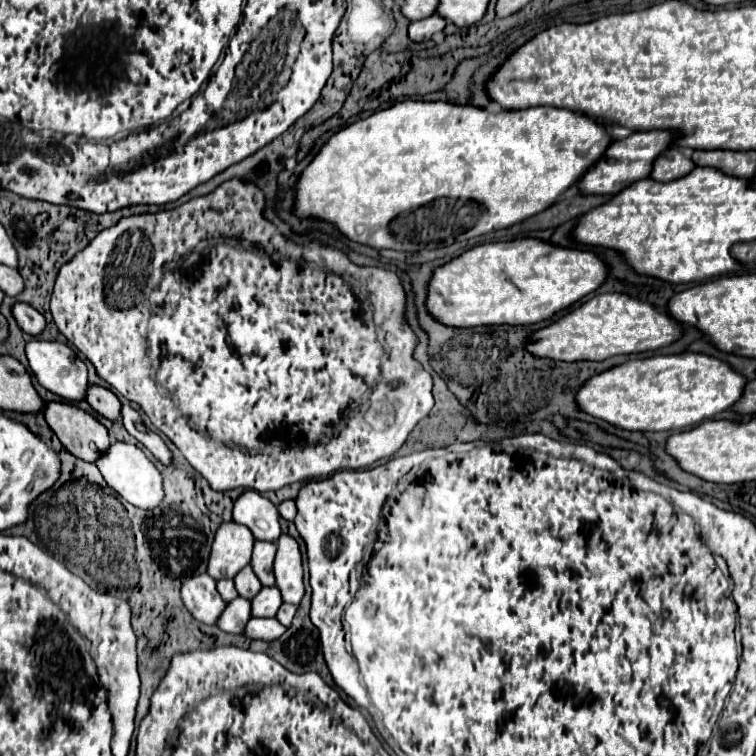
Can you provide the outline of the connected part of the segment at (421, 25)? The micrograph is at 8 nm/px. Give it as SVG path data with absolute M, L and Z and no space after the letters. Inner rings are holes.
M426 17L426 19L420 19L420 21L412 21L410 27L408 27L408 37L416 43L420 41L430 41L434 33L442 31L446 25L446 21L442 17Z

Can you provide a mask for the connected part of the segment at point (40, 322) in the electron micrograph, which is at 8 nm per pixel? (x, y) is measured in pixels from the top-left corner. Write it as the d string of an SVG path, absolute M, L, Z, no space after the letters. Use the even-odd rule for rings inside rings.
M14 303L12 305L12 315L16 319L16 323L20 325L22 331L26 331L28 335L40 335L46 321L44 317L28 303Z

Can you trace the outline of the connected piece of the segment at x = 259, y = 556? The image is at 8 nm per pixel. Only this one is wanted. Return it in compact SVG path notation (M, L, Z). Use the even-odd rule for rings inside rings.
M254 541L254 549L252 549L252 561L250 567L256 573L256 577L260 579L260 583L264 587L272 587L272 561L276 555L276 545L270 541Z

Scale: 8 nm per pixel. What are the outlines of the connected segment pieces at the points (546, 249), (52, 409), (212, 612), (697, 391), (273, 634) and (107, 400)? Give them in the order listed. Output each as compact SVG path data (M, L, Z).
M532 237L504 243L484 243L464 251L432 271L426 293L426 309L438 323L454 329L478 325L532 325L550 319L554 313L598 289L606 281L606 273L606 263L594 251L556 247Z
M50 401L44 407L44 417L60 443L84 461L94 463L110 445L106 427L74 403Z
M196 575L188 577L182 583L180 589L182 603L190 611L190 615L206 625L214 625L216 617L224 611L224 601L220 599L220 593L216 593L216 581L212 577Z
M700 353L654 355L626 361L590 377L576 391L580 411L624 431L672 431L694 427L732 407L746 379L728 363Z
M274 617L272 619L250 619L244 629L244 635L254 641L274 641L284 631L286 631L286 627L280 625Z
M88 385L86 401L90 403L90 407L94 411L98 411L100 415L104 415L110 421L120 417L120 401L118 401L118 397L110 389L106 389L102 385Z

